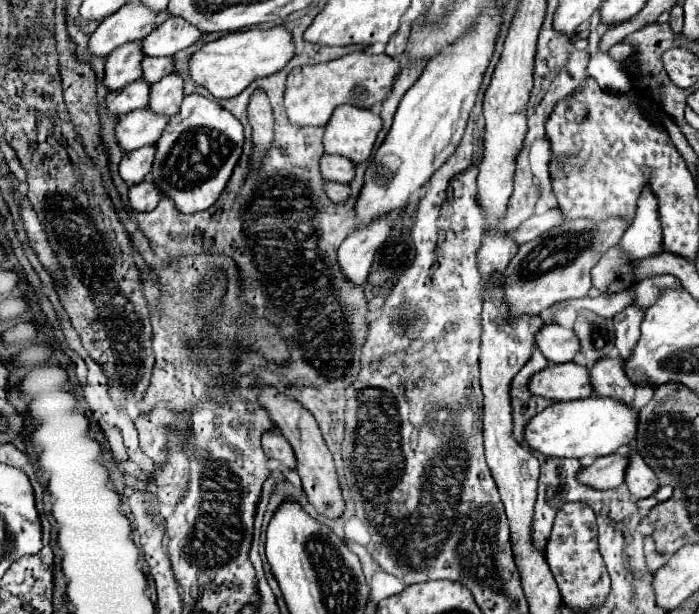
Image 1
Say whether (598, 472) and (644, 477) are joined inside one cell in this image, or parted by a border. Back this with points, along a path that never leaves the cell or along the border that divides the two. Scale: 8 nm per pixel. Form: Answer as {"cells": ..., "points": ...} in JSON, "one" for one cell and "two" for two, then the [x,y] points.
{"cells":"two","points":[[625,484],[626,472],[629,468],[630,461],[629,451]]}

